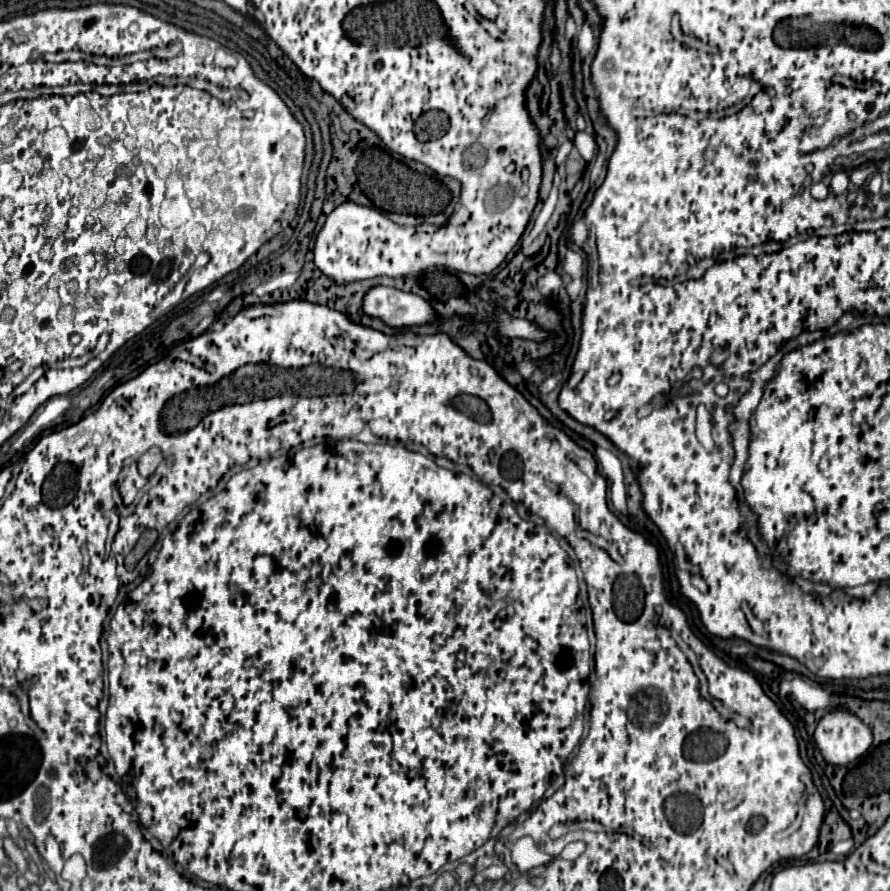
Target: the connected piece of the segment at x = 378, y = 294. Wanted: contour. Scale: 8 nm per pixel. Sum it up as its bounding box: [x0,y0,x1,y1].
[363,286,437,330]

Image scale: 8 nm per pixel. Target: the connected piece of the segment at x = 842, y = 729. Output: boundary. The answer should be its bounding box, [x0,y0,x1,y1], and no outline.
[813,712,873,766]

